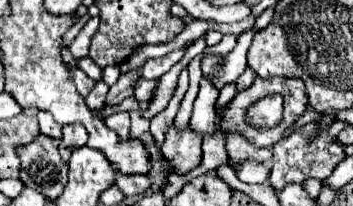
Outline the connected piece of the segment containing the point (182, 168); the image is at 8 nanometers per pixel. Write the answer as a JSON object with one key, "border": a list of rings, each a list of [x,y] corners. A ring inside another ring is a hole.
{"border":[[[169,124],[161,150],[175,166],[177,174],[187,174],[201,162],[201,136],[191,130],[191,126],[179,130],[175,124]]]}

